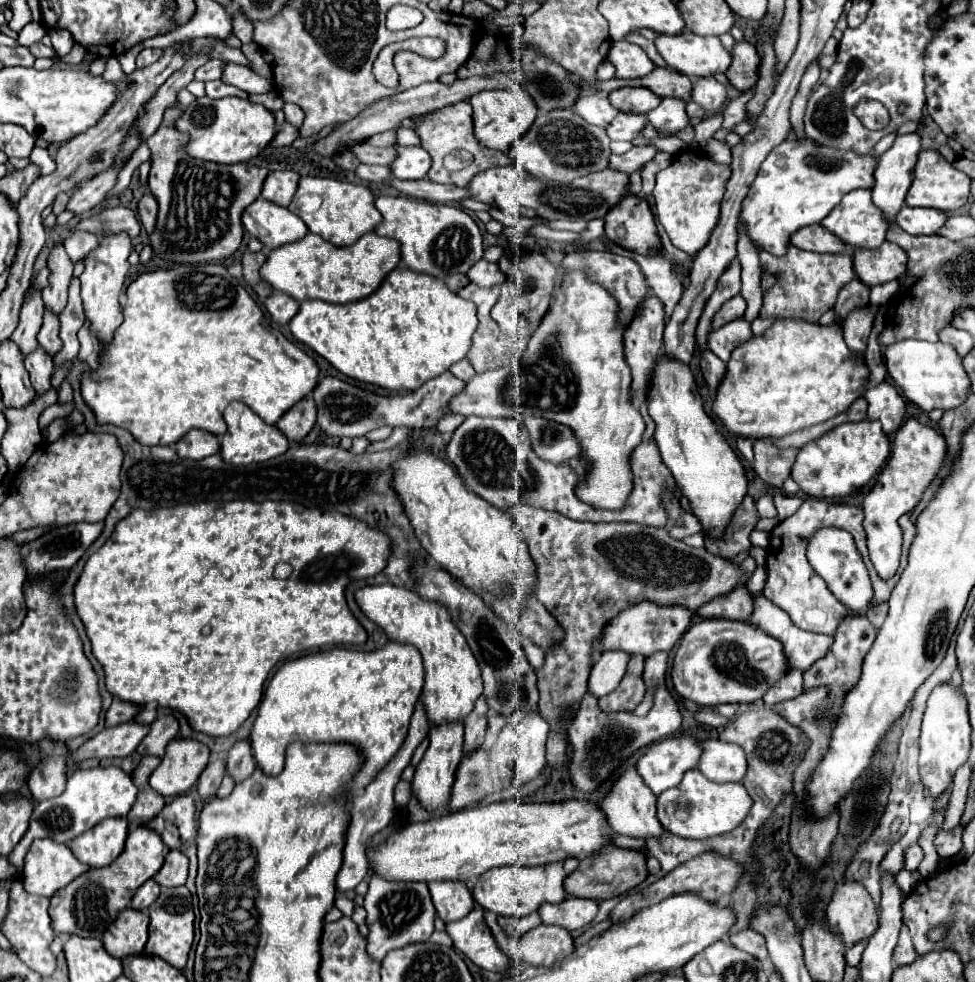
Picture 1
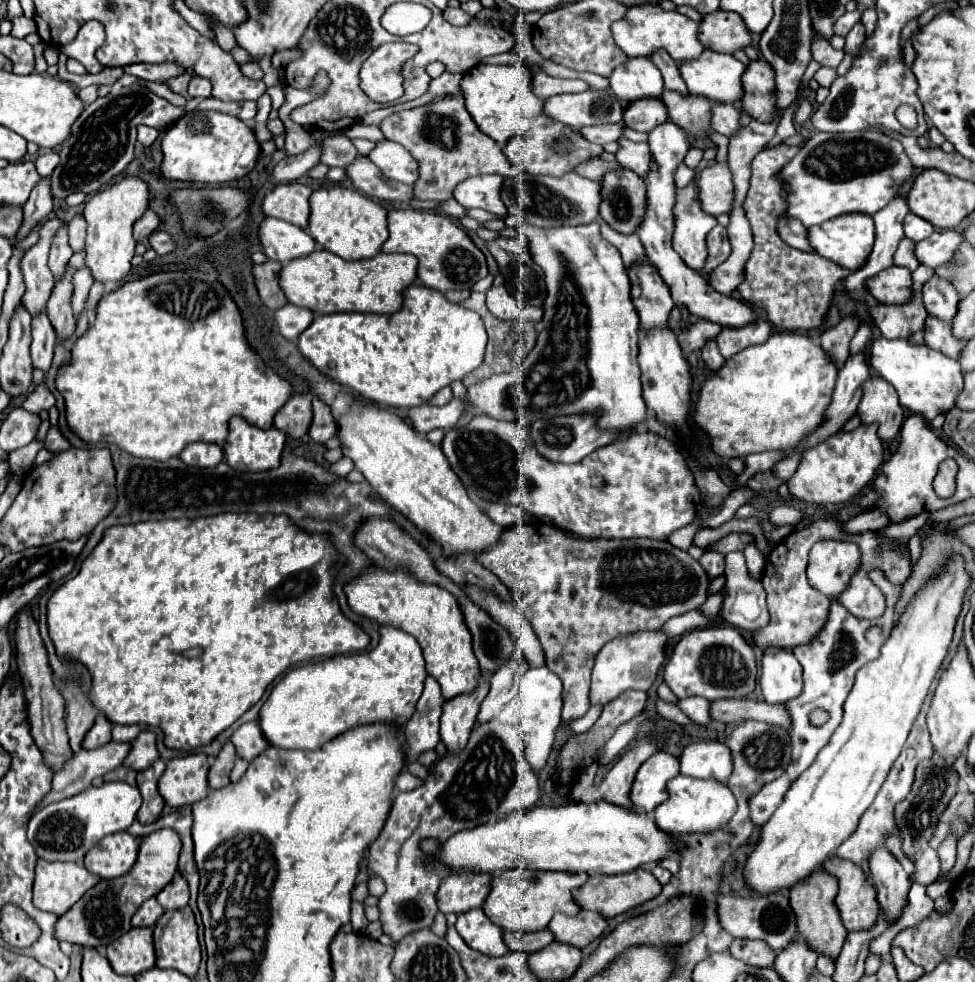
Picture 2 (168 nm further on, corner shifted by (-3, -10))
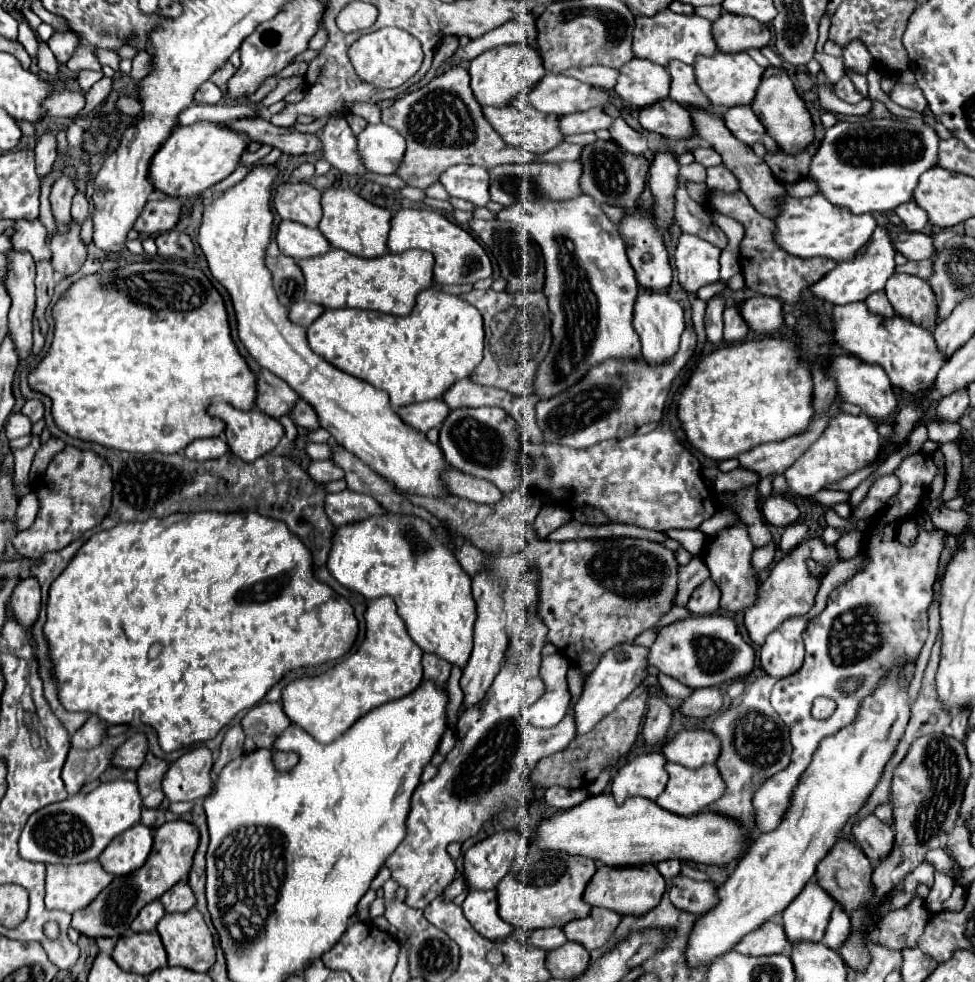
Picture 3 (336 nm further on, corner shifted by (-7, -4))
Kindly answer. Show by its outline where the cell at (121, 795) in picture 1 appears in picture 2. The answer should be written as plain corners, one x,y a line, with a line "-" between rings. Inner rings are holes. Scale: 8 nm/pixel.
121,781
103,783
41,809
27,825
27,839
35,847
37,857
45,861
83,861
83,855
105,835
125,831
133,823
139,807
141,795
137,787

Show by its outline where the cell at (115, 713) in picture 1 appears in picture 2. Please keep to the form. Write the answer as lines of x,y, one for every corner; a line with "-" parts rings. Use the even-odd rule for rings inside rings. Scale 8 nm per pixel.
99,715
93,729
87,733
87,737
83,741
83,747
85,749
95,749
95,747
101,747
101,745
109,743
111,741
111,729
113,729
111,721
105,715

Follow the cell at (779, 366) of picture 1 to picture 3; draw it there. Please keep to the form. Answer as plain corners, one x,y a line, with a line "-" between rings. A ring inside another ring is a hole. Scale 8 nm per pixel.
761,339
761,341
741,341
725,345
705,355
687,385
683,387
677,401
677,417
685,431
687,443
709,459
723,461
733,459
761,443
783,441
807,429
813,407
813,381
809,369
799,369
795,365
795,353
799,349
791,341
781,339

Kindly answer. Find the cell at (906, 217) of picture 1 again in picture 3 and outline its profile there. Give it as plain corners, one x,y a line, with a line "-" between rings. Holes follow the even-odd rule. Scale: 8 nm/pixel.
909,201
909,203
903,203
895,209
895,213
899,215
899,219
903,221
903,225
909,229
909,231
925,231
929,221
927,221
927,213
915,203
915,201

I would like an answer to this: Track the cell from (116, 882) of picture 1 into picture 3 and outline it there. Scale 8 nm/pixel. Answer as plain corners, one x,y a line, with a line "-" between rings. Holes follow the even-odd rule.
179,819
161,825
159,829
155,829
155,849
151,849
151,857
147,859
147,863
131,875
115,877
113,883
107,889
103,889
103,893
99,893
99,897
91,905
75,911
71,925
79,933
93,939
127,935
131,921
149,901
159,899
175,883
187,879
197,847
199,847
199,829
193,823

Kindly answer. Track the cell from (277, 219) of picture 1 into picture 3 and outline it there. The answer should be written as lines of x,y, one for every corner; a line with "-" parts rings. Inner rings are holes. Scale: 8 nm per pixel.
281,221
275,239
281,253
293,257
295,261
323,255
331,249
329,241
319,229
311,229
293,221

